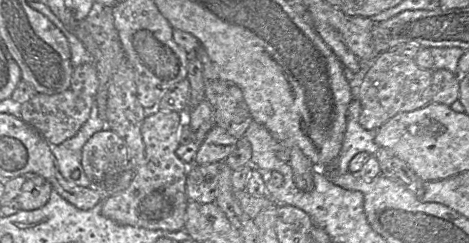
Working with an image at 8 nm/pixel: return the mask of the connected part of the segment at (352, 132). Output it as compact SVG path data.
M359 99L350 103L347 112L347 124L344 133L341 151L336 160L327 168L318 167L321 171L328 172L328 175L339 175L348 172L349 163L352 158L360 153L366 152L375 155L379 146L374 139L377 130L366 130L359 123L361 104Z

